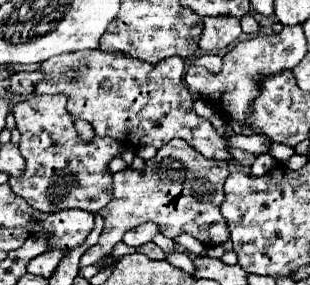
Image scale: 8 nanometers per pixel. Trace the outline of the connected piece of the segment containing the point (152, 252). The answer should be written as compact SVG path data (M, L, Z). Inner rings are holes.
M149 242L149 244L145 244L145 246L139 246L139 248L137 248L137 252L145 254L147 258L153 258L153 260L165 260L165 258L167 258L167 256L165 256L165 252L163 252L163 250L159 250L159 246L157 246L157 244L153 244L153 242Z

